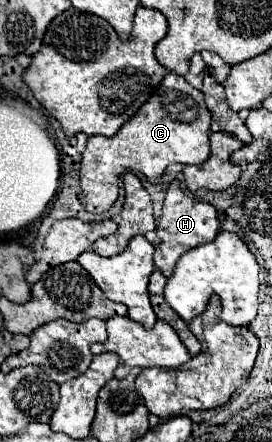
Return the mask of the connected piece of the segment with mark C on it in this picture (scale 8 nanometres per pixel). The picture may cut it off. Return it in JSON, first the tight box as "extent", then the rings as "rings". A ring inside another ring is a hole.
{"extent":[80,73,212,213],"rings":[[[168,73],[162,79],[160,93],[152,95],[144,107],[138,109],[138,115],[118,131],[118,135],[88,137],[80,167],[84,207],[90,213],[108,211],[118,199],[120,175],[128,171],[144,175],[150,183],[158,183],[170,163],[204,163],[210,157],[210,123],[212,117],[202,91],[188,85],[184,77]]]}

